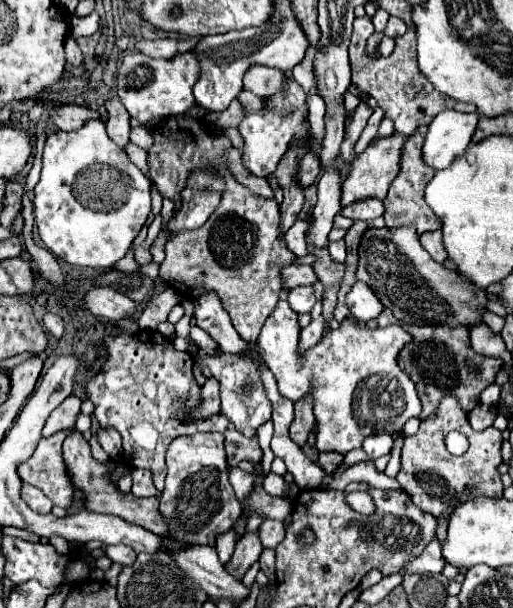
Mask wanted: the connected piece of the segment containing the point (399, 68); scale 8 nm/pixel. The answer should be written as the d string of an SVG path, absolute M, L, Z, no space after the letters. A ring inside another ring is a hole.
M362 16L354 20L354 32L352 32L352 40L350 40L350 66L352 66L352 84L358 86L358 90L364 96L372 96L378 106L384 110L384 114L394 122L396 132L402 136L410 136L410 132L416 132L420 126L428 126L430 120L434 120L434 116L446 108L452 110L460 110L460 112L476 112L474 104L466 104L466 102L456 102L448 96L442 96L438 90L434 90L434 86L430 86L428 80L424 80L424 76L418 72L418 64L414 60L414 40L416 40L416 32L408 30L404 36L396 38L396 48L390 56L382 56L376 54L374 58L368 56L366 52L366 44L368 38L374 34L374 26L370 24L370 16ZM414 84L414 90L418 90L418 96L410 96L406 94L406 90Z

